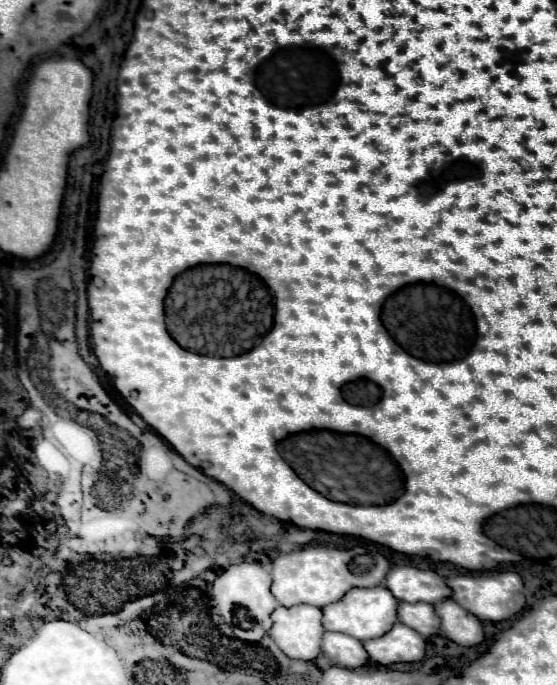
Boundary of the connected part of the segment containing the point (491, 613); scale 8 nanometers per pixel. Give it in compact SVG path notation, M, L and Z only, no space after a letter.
M514 571L496 575L454 575L446 583L452 589L452 599L480 621L504 621L518 613L526 603L522 595L522 577Z

